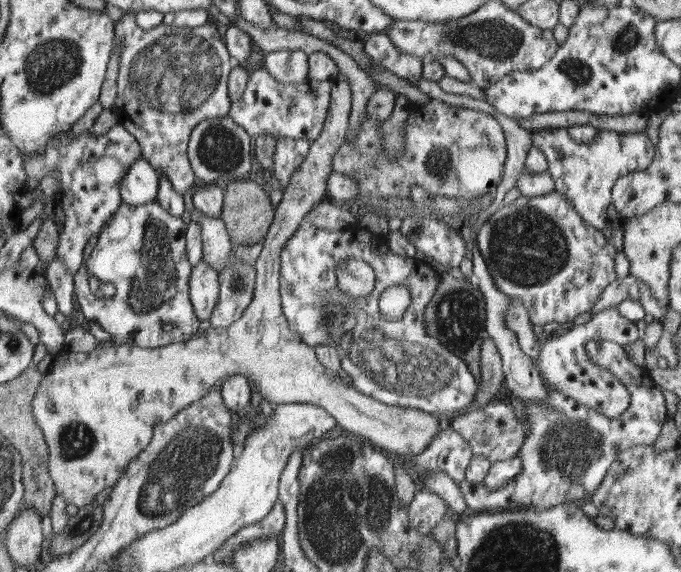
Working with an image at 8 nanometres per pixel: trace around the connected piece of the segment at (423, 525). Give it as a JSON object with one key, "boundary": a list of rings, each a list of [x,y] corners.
{"boundary":[[[420,489],[415,493],[408,510],[411,528],[423,535],[431,532],[438,524],[438,521],[447,512],[450,512],[448,504],[437,494]]]}

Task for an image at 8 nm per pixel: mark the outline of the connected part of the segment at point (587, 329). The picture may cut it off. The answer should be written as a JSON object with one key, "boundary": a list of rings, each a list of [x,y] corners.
{"boundary":[[[617,307],[602,310],[595,313],[589,321],[583,324],[573,325],[565,334],[554,335],[540,346],[541,358],[539,359],[538,372],[542,382],[550,383],[558,387],[568,397],[574,397],[576,401],[600,411],[610,418],[616,418],[626,412],[632,401],[632,394],[610,370],[604,370],[602,366],[594,365],[589,360],[588,343],[608,340],[616,343],[631,343],[640,339],[640,332],[636,321],[623,316]]]}

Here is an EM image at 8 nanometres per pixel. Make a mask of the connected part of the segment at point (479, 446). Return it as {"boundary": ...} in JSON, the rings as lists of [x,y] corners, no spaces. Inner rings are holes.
{"boundary":[[[504,401],[502,404],[491,402],[484,408],[451,418],[447,423],[456,432],[462,434],[462,438],[465,438],[466,442],[470,444],[474,455],[482,454],[491,463],[517,456],[526,438],[526,433],[529,432],[526,430],[523,419],[519,419],[516,410],[512,410],[512,404]]]}

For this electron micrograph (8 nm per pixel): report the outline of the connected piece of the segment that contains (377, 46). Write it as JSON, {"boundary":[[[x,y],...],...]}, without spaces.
{"boundary":[[[371,34],[365,42],[366,54],[399,78],[408,82],[422,81],[423,60],[416,55],[402,53],[387,34]]]}

